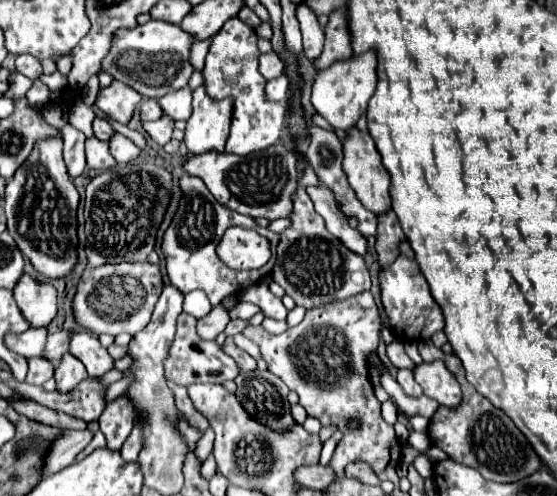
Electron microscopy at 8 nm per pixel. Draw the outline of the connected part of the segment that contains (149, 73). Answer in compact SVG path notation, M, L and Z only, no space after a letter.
M150 19L146 25L126 31L122 29L122 33L118 33L118 41L114 41L114 49L110 49L106 61L102 61L102 69L112 73L114 79L130 85L140 95L162 99L168 91L188 87L188 81L194 73L190 63L192 43L194 35L186 33L180 25Z

